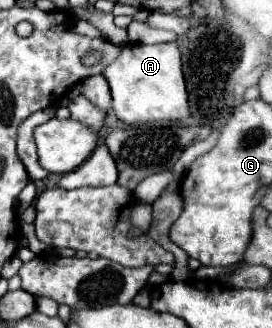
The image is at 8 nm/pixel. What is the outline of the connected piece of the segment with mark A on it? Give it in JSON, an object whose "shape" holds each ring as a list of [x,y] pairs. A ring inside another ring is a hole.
{"shape":[[[176,43],[160,45],[126,45],[120,57],[104,73],[112,91],[112,109],[126,125],[154,121],[184,121],[188,111],[188,93],[182,75],[182,61]]]}

